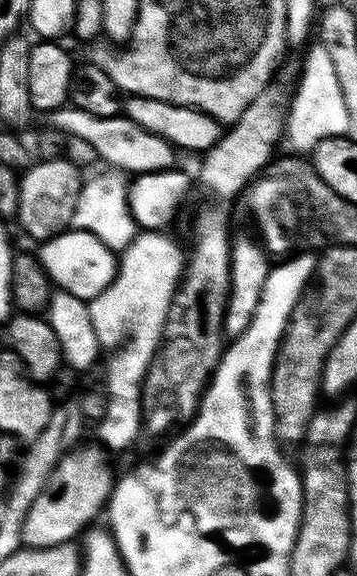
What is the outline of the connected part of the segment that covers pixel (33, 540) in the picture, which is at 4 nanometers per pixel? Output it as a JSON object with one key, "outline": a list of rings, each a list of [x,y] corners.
{"outline":[[[76,444],[76,449],[69,453],[64,452],[55,465],[55,469],[48,475],[43,490],[33,499],[32,505],[25,515],[22,544],[33,549],[44,549],[54,545],[66,545],[76,540],[75,536],[94,519],[104,512],[105,506],[111,499],[111,491],[115,488],[116,474],[111,474],[111,465],[107,462],[108,450],[102,444]]]}

